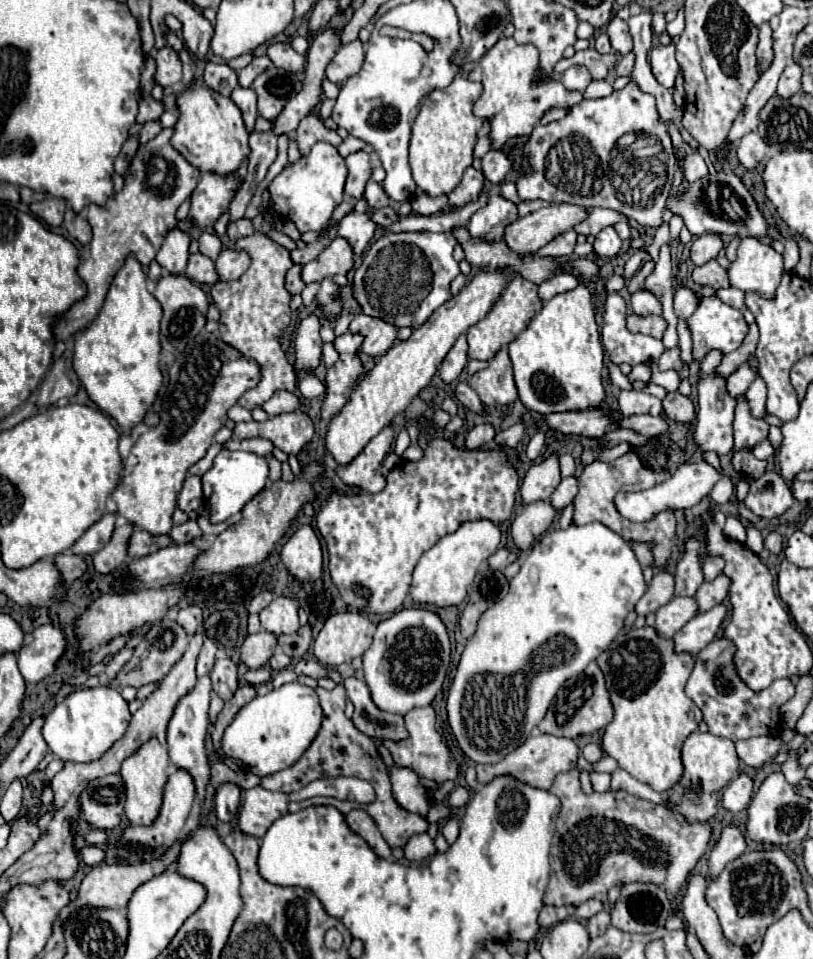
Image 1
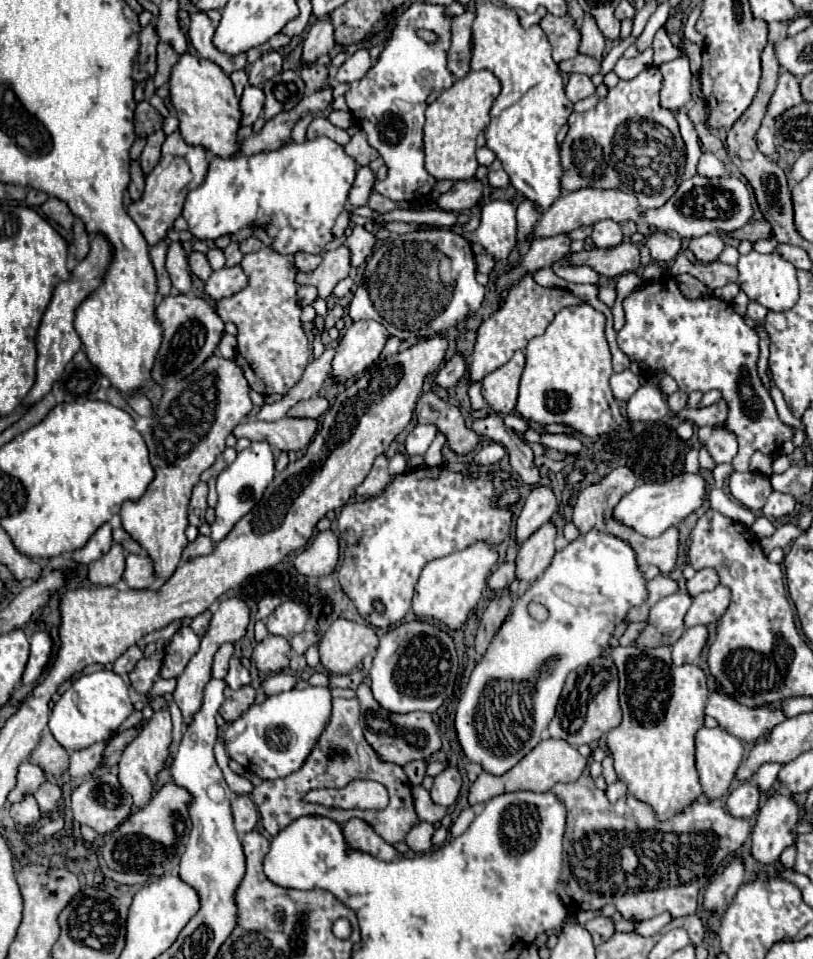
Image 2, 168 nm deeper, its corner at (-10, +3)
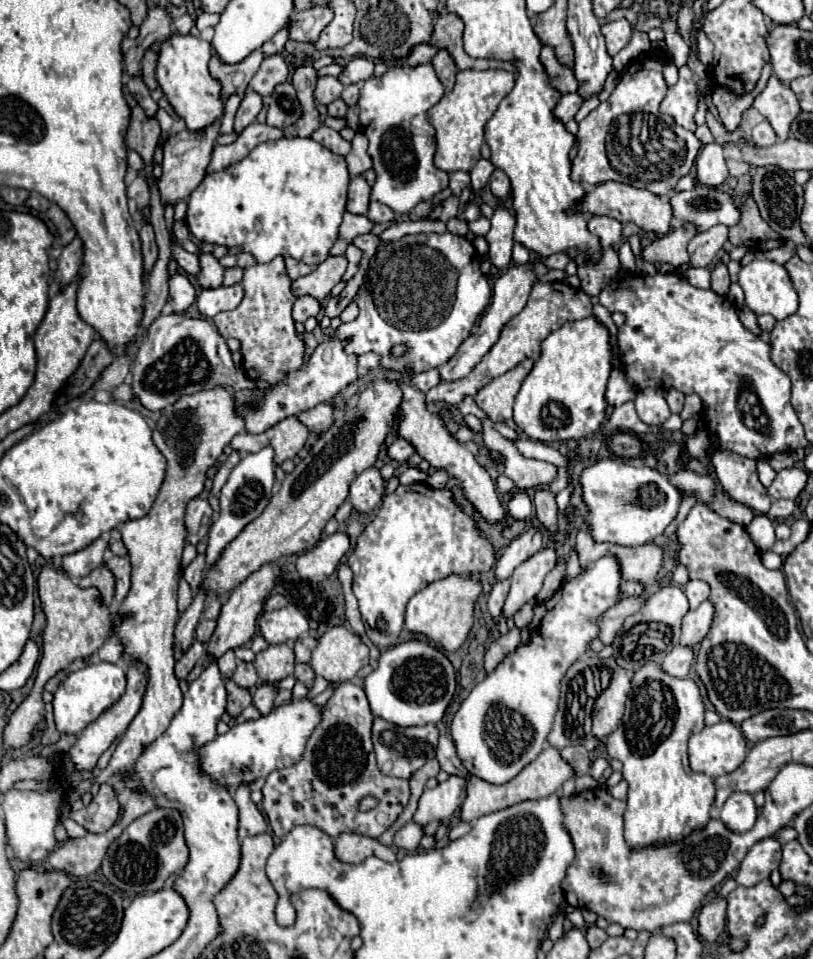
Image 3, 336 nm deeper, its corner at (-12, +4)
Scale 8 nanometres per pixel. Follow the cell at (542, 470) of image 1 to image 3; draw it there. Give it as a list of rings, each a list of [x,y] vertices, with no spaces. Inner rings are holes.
[[[539,526],[527,528],[523,534],[519,534],[515,540],[511,540],[511,544],[503,552],[503,556],[497,560],[497,564],[495,564],[497,580],[509,578],[511,572],[515,570],[515,566],[519,566],[523,560],[531,558],[541,548],[543,548],[543,530]]]

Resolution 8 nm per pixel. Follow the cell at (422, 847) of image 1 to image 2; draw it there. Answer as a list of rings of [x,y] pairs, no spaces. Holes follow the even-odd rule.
[[[419,823],[415,825],[407,837],[405,837],[405,843],[411,851],[415,853],[423,853],[423,851],[429,851],[431,849],[431,835],[433,835],[433,825],[431,823]]]

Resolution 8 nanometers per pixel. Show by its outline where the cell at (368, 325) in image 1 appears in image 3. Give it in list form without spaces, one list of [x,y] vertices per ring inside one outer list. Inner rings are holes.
[[[331,338],[323,344],[319,344],[317,350],[307,360],[305,368],[287,376],[287,380],[283,380],[283,384],[235,392],[235,408],[245,418],[247,430],[265,432],[267,428],[271,428],[271,424],[277,424],[279,420],[283,420],[287,416],[297,416],[299,412],[305,412],[305,410],[333,398],[335,394],[345,390],[349,384],[353,384],[359,376],[359,372],[357,372],[359,356],[347,354],[345,346],[347,346],[345,340]]]

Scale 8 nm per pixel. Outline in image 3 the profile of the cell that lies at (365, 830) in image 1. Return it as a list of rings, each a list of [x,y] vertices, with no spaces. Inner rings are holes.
[[[345,832],[335,838],[335,854],[339,856],[341,862],[347,864],[359,864],[367,856],[377,856],[385,862],[395,862],[395,852],[387,846],[383,846],[379,840],[363,834],[353,834]]]

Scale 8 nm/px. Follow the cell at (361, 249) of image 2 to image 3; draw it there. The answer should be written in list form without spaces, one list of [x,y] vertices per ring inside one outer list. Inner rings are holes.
[[[349,244],[349,246],[347,246],[347,252],[345,252],[345,258],[349,260],[349,266],[347,266],[347,272],[345,272],[343,280],[347,282],[347,280],[357,272],[357,266],[359,266],[359,260],[361,260],[361,250],[359,250],[357,246]]]

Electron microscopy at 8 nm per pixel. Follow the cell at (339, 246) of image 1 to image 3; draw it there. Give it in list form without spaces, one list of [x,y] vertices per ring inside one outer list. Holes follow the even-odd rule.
[[[329,256],[325,262],[321,262],[311,274],[301,276],[293,282],[291,290],[295,296],[313,296],[317,300],[323,300],[329,296],[331,288],[341,282],[343,274],[347,268],[347,258],[345,256]]]

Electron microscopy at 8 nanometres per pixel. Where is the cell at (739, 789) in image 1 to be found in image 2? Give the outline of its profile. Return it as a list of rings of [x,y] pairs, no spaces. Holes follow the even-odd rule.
[[[741,783],[737,789],[733,789],[727,797],[727,811],[729,815],[741,819],[755,815],[759,807],[759,789],[755,783]]]

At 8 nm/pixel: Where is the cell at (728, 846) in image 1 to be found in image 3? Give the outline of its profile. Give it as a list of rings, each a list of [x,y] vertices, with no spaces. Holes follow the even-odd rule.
[[[715,896],[699,912],[699,928],[697,928],[699,936],[703,940],[715,942],[719,934],[725,930],[725,918],[727,918],[727,898]]]

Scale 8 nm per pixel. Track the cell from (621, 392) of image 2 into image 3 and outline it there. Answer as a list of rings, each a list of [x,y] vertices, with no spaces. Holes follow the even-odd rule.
[[[615,368],[613,372],[611,372],[611,378],[609,378],[609,382],[607,382],[607,394],[605,394],[605,398],[607,398],[607,404],[609,406],[621,406],[621,404],[625,404],[625,402],[629,402],[629,400],[635,400],[635,386],[627,380],[627,376],[625,376],[625,372],[623,370],[619,370],[619,368]]]

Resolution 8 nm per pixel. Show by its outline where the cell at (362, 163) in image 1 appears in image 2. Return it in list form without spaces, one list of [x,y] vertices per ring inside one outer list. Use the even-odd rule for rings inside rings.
[[[359,167],[355,183],[349,191],[349,201],[353,207],[361,207],[367,205],[367,199],[373,191],[373,183],[375,183],[375,173],[369,167]]]

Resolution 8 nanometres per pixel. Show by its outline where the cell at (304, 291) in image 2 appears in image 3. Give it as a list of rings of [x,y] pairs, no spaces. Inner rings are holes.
[[[299,296],[293,304],[293,320],[305,322],[311,316],[317,316],[321,310],[321,302],[313,296]]]

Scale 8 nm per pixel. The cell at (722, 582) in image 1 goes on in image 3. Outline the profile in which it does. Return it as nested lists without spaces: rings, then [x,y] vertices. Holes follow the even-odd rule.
[[[705,600],[699,608],[689,610],[683,618],[683,632],[679,644],[697,646],[707,636],[713,622],[713,614],[715,614],[715,606],[711,600]]]

